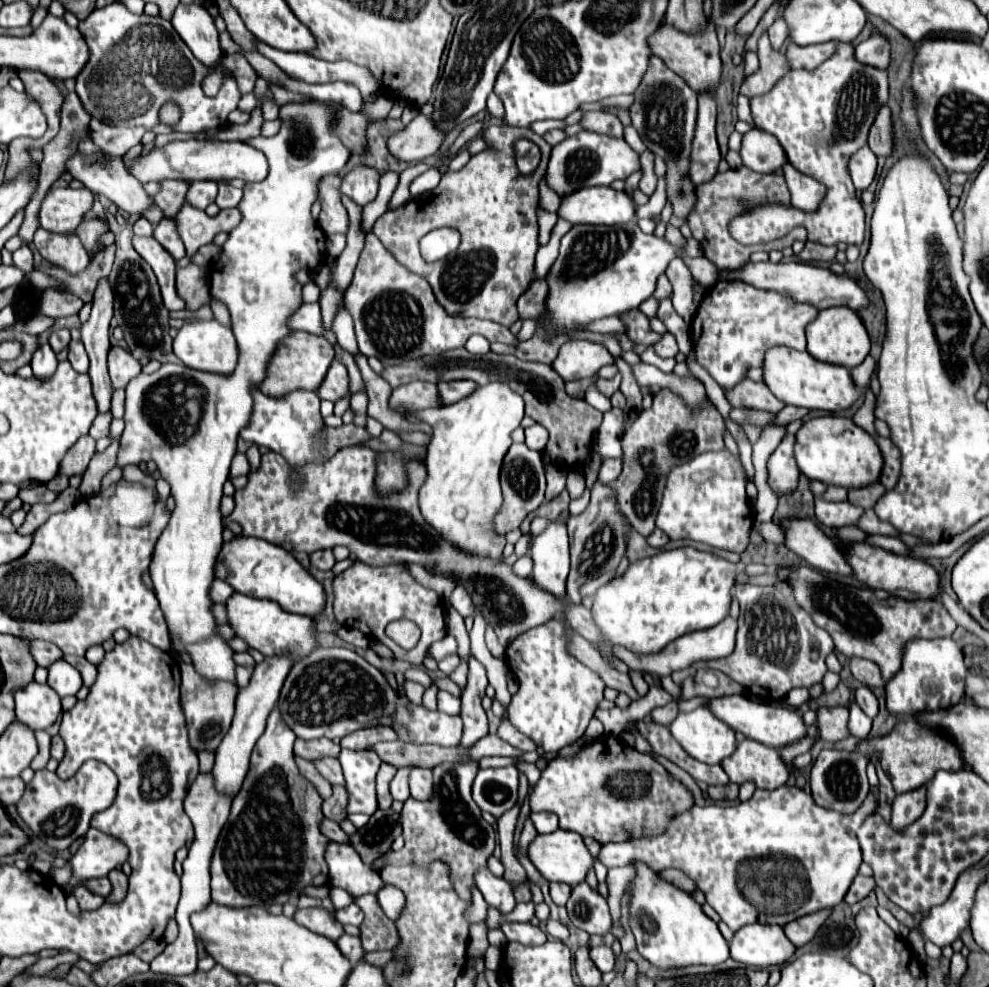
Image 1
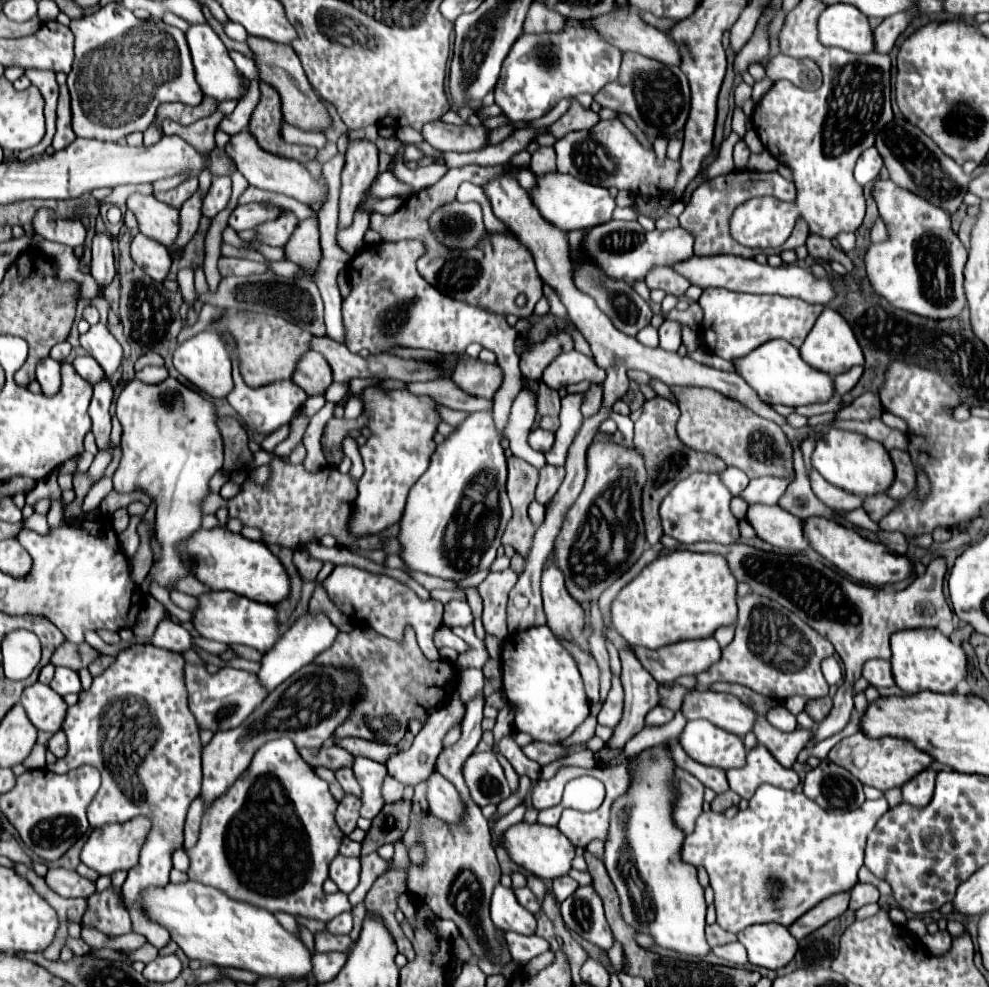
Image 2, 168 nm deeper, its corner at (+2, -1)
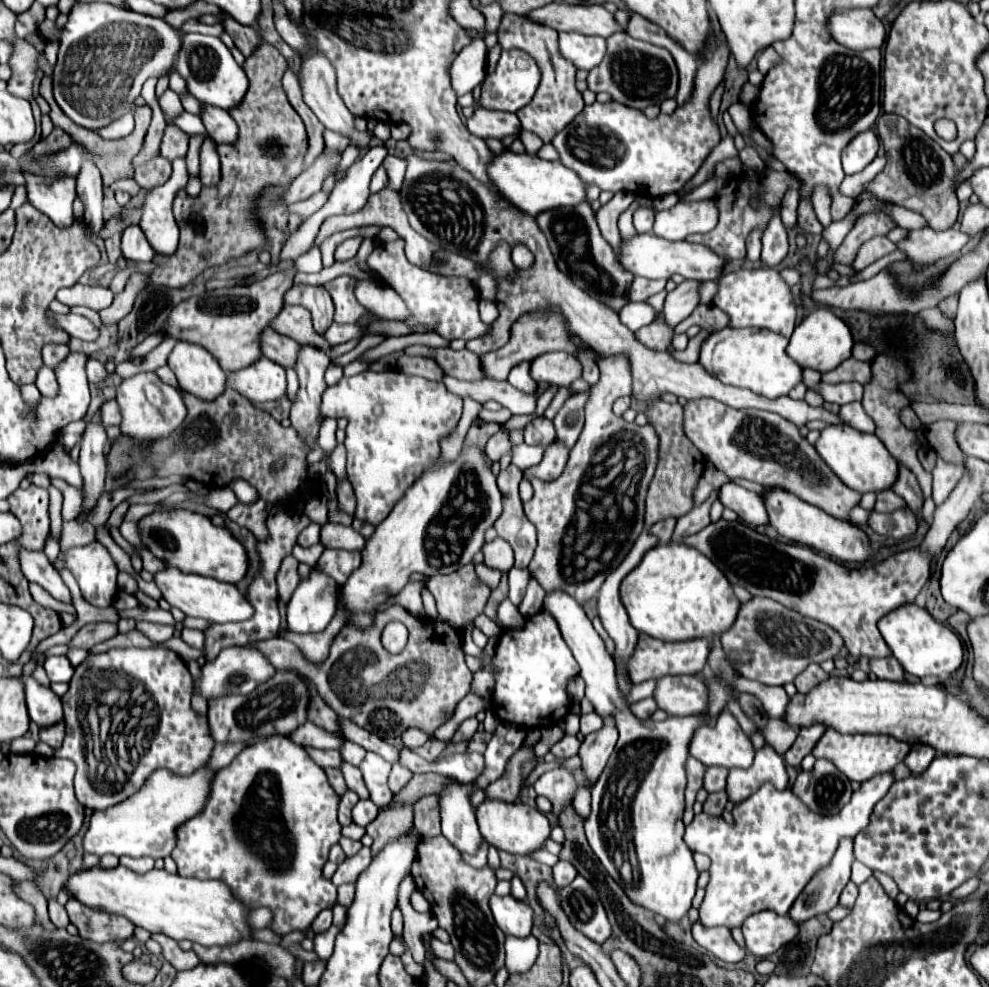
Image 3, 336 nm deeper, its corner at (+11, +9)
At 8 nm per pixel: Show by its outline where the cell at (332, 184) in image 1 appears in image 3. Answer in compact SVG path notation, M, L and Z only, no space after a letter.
M202 105L200 119L206 127L206 133L216 141L216 143L234 143L238 137L238 127L234 119L230 117L228 111L212 107L212 105Z

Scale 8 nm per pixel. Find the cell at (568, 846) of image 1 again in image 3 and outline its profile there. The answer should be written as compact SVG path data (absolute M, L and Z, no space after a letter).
M484 799L476 807L478 827L482 837L494 845L496 849L502 849L506 853L516 855L530 855L532 851L540 849L544 839L550 837L550 823L544 813L540 813L536 807L530 807L526 803L500 803L500 799Z

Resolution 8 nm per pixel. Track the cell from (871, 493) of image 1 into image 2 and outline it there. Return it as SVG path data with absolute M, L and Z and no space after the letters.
M877 493L877 495L869 495L863 497L863 509L869 513L869 517L877 523L881 517L885 517L893 507L895 507L895 499L891 499L885 493Z

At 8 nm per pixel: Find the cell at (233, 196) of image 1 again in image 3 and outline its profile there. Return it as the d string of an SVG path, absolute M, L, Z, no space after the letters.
M208 137L200 147L200 179L202 185L216 185L220 179L220 159L214 141L210 141Z

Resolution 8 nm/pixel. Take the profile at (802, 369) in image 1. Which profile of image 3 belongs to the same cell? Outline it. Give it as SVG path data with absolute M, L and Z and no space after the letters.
M726 327L722 331L710 333L700 345L698 363L722 383L730 383L734 387L750 389L758 395L766 395L770 399L788 395L790 389L802 383L800 365L786 355L788 339L766 329L734 329Z

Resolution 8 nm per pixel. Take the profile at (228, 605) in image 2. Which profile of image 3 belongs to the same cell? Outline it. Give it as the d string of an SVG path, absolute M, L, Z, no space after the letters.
M166 567L166 571L158 571L158 575L154 575L154 581L158 589L162 591L162 597L172 607L178 607L180 611L184 611L184 615L188 617L202 617L210 623L230 623L230 621L246 621L254 613L246 597L230 583L206 579L202 575L188 575L178 571L176 567Z

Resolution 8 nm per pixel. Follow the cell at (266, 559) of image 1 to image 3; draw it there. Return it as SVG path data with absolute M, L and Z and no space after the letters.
M186 509L156 511L138 521L138 533L144 547L162 559L170 567L178 567L184 573L196 573L214 577L224 583L238 583L246 575L248 557L240 541L230 535L228 529L214 527L208 517Z

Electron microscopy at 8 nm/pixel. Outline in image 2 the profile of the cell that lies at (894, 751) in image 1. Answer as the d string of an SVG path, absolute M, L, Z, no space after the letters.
M855 733L851 737L841 739L829 751L829 759L835 761L837 765L849 769L861 783L873 785L881 791L887 791L887 789L893 789L893 787L903 787L907 781L911 781L923 769L929 769L929 767L935 765L935 759L929 753L917 749L911 741L897 739L897 737L869 739L863 733Z

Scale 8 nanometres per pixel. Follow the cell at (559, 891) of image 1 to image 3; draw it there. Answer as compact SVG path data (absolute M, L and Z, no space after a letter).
M558 861L554 865L554 885L556 887L566 887L566 883L572 883L576 877L576 869L572 867L572 863L566 861Z

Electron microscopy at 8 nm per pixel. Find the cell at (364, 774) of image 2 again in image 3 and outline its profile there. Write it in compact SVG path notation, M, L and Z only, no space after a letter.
M366 753L362 765L360 765L360 771L364 775L364 781L366 781L366 787L370 791L370 799L378 805L378 807L384 807L384 805L390 805L392 799L394 799L394 793L390 791L388 787L388 775L390 775L390 769L392 765L388 761L384 761L380 755L376 753Z

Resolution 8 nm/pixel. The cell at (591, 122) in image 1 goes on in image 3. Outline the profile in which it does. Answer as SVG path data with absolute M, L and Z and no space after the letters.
M506 13L502 17L500 29L498 29L498 41L504 49L520 49L538 63L538 67L542 71L540 87L538 87L534 99L526 107L522 107L522 111L516 111L516 115L522 123L522 129L536 133L544 143L552 143L554 135L558 131L562 131L584 109L582 95L574 85L576 67L566 57L562 57L562 53L558 51L558 33L554 29L532 23L532 21L524 19L522 15Z

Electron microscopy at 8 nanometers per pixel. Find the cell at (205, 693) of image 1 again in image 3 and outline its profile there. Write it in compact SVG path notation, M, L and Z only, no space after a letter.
M236 645L236 647L222 649L214 661L202 667L202 679L198 683L198 691L204 695L204 699L232 695L232 693L246 695L254 691L260 683L266 683L274 675L276 675L276 667L262 655L262 651L254 651L254 647L250 645L244 645L244 647Z

